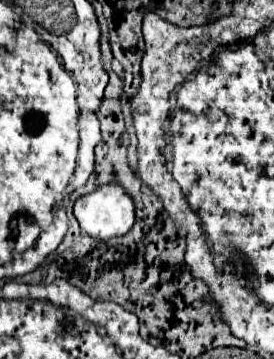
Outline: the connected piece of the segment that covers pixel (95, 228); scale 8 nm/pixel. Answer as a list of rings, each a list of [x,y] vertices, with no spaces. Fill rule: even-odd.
[[[107,184],[75,202],[75,218],[95,240],[111,240],[131,230],[133,202],[119,184]]]

